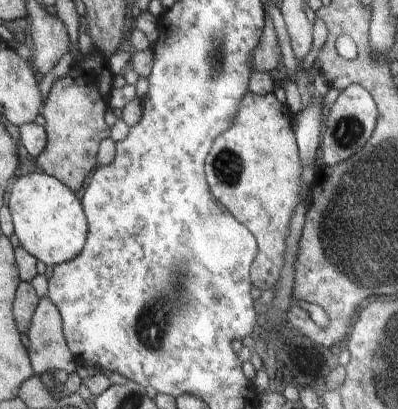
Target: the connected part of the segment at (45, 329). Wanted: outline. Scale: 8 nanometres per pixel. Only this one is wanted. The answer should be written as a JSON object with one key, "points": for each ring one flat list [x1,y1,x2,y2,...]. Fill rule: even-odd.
{"points":[[42,297,40,299,31,322,28,338,30,340,29,357,33,363,36,375,45,373,46,371,52,372,55,368,65,370,67,374,76,372,78,360,66,340,61,312,52,300,50,300,50,297]]}

